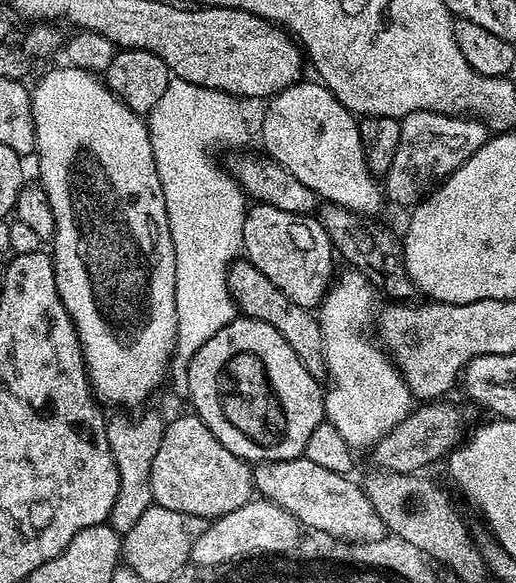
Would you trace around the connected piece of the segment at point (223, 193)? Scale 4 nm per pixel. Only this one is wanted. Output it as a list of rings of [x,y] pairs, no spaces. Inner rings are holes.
[[[171,77],[168,88],[164,88],[164,96],[156,100],[146,118],[156,172],[164,188],[172,248],[176,252],[176,344],[170,358],[168,387],[182,400],[190,396],[188,368],[192,356],[236,316],[228,272],[231,262],[243,253],[248,199],[233,176],[214,163],[210,149],[213,146],[245,147],[242,145],[250,138],[250,126],[242,115],[242,106],[233,94]]]

